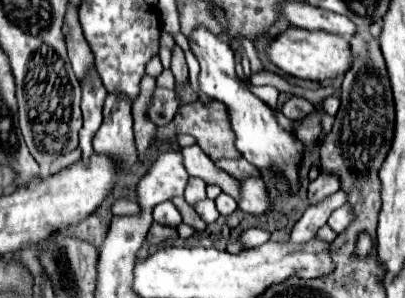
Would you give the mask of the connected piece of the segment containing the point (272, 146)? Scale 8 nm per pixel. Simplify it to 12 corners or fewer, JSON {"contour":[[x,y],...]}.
{"contour":[[202,27],[190,49],[200,89],[222,101],[236,149],[282,167],[299,189],[302,145],[236,75],[232,49]]}

